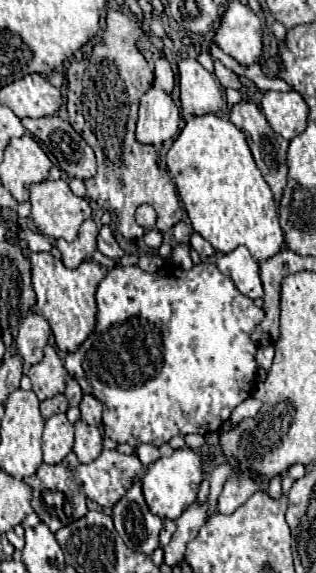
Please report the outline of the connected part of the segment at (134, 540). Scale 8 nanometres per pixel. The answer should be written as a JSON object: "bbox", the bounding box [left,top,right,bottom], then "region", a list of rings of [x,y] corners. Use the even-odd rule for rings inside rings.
{"bbox":[113,478,161,554],"region":[[[137,478],[127,494],[113,506],[113,522],[125,544],[143,554],[151,554],[159,546],[161,518],[151,514]]]}

